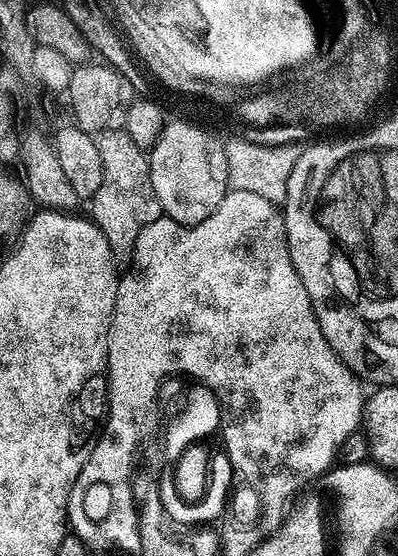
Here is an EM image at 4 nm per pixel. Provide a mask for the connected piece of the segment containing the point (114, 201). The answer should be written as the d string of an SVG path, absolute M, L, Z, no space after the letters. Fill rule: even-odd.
M108 127L96 134L96 138L99 155L103 158L103 184L91 198L91 220L97 224L99 231L103 231L103 239L107 239L114 262L125 267L133 260L139 231L143 231L147 223L155 223L155 219L163 216L163 212L152 187L146 150L135 147L131 135L127 135L121 127Z

